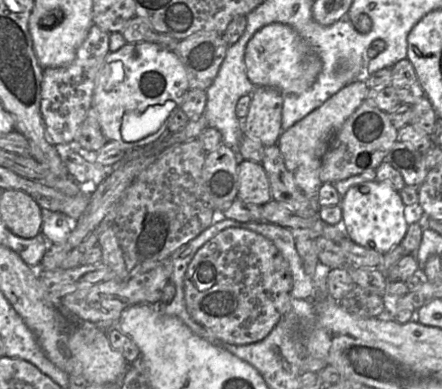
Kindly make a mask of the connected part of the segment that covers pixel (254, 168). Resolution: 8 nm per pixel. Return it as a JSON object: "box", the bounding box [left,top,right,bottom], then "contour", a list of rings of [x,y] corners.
{"box":[238,158,273,206],"contour":[[[240,158],[238,198],[261,206],[273,199],[270,181],[261,163]]]}

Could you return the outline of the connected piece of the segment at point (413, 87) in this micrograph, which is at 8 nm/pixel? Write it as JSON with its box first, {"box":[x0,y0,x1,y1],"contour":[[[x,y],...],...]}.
{"box":[391,59,425,105],"contour":[[[409,59],[400,60],[391,70],[391,87],[394,88],[402,103],[414,105],[425,96],[425,91]]]}

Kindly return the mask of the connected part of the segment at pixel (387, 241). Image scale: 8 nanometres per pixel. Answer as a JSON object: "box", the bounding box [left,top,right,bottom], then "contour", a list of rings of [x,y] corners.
{"box":[340,180,420,254],"contour":[[[375,180],[352,186],[342,198],[340,207],[343,216],[342,227],[348,237],[357,244],[374,249],[382,254],[388,253],[394,247],[401,244],[412,221],[418,220],[420,222],[420,211],[416,212],[414,209],[409,209],[404,204],[399,191],[390,182],[379,182]]]}

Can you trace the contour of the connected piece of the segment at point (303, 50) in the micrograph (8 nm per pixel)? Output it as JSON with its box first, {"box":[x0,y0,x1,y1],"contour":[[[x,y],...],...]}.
{"box":[244,23,322,95],"contour":[[[272,23],[258,30],[247,43],[244,61],[247,77],[256,87],[272,87],[283,95],[308,90],[322,69],[319,57],[292,27],[283,23]]]}

